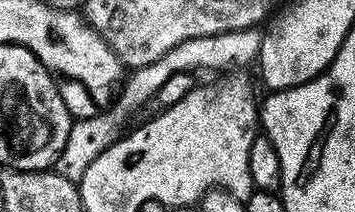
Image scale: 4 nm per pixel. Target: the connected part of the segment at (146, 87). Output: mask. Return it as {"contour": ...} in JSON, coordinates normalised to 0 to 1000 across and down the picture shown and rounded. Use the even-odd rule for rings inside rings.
{"contour":[[[696,142],[690,151],[634,151],[628,170],[566,170],[549,189],[521,189],[462,255],[439,292],[428,292],[403,321],[375,325],[352,363],[338,429],[315,505],[245,566],[208,566],[197,590],[192,670],[180,708],[163,731],[158,802],[180,840],[211,858],[231,844],[237,802],[307,679],[321,675],[335,637],[332,599],[344,566],[355,566],[386,509],[400,509],[425,486],[431,453],[451,406],[462,406],[473,368],[499,340],[527,340],[555,330],[552,321],[648,321],[637,330],[682,330],[690,302],[713,307],[727,274],[727,241],[738,212],[741,156],[727,142]],[[332,623],[332,627],[330,627]]]}

